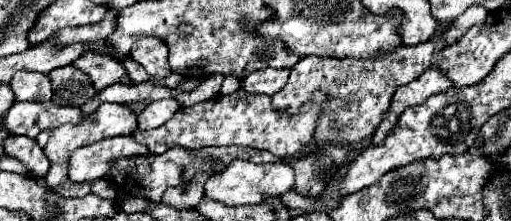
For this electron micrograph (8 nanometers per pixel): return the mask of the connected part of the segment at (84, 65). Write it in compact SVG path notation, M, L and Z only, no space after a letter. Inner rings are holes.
M94 51L82 53L74 63L76 69L82 69L94 83L98 91L106 89L112 83L130 83L124 65L120 61L114 61L114 57L106 57Z

